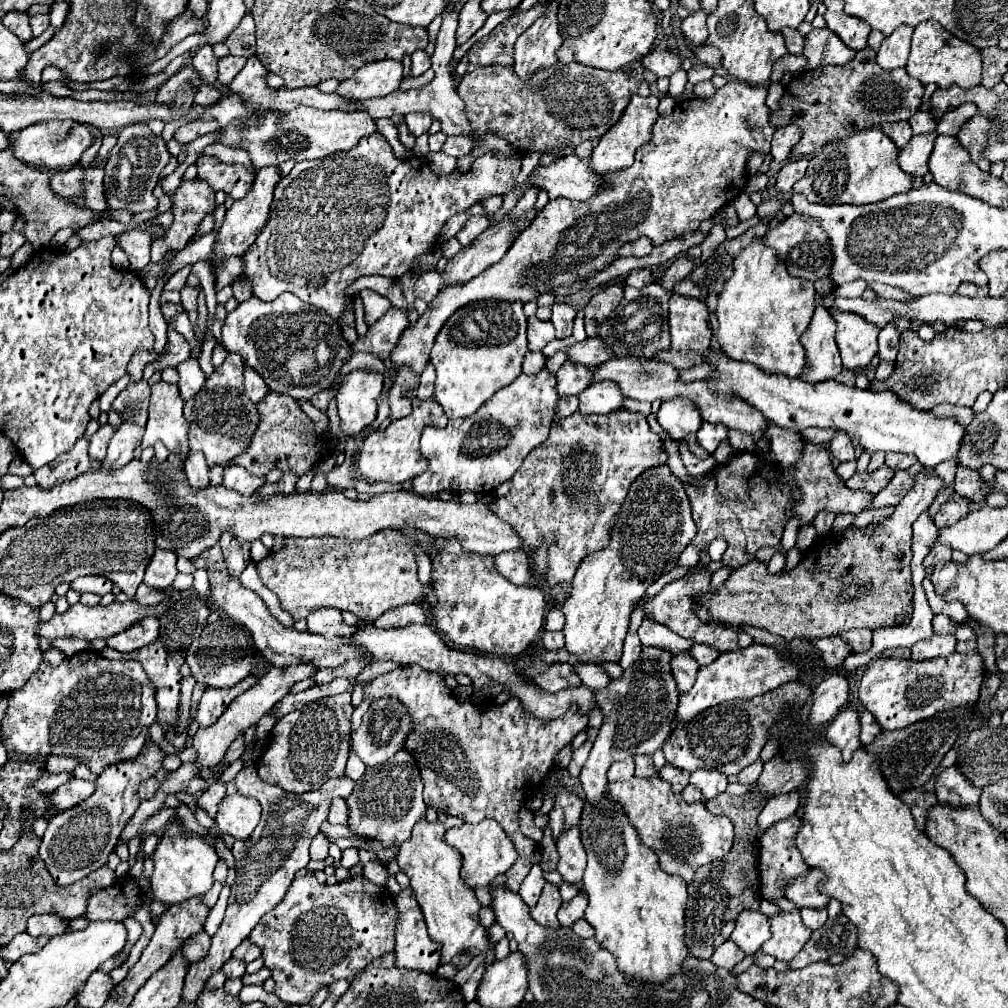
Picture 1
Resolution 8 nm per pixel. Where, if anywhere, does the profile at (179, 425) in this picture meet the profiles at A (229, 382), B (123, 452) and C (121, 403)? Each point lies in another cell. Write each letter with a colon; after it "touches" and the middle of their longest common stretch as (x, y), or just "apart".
A: touches (188, 428)
B: touches (143, 435)
C: touches (147, 407)

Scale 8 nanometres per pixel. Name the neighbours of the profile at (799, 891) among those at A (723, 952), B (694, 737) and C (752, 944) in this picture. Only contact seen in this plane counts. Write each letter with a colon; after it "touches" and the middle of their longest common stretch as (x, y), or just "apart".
A: apart
B: apart
C: apart

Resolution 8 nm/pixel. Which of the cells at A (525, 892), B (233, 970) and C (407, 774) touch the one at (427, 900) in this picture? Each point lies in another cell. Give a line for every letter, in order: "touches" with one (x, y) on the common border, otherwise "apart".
A: apart
B: apart
C: touches (410, 832)

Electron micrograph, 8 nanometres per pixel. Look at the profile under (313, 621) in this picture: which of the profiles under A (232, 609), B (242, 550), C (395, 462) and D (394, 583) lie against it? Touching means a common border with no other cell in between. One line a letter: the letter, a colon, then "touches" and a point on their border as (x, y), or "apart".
A: touches (328, 638)
B: apart
C: apart
D: touches (323, 607)

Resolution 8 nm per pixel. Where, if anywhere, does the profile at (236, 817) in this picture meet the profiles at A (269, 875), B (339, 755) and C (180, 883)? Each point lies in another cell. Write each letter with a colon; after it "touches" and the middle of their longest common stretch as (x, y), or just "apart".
A: touches (259, 817)
B: apart
C: apart

